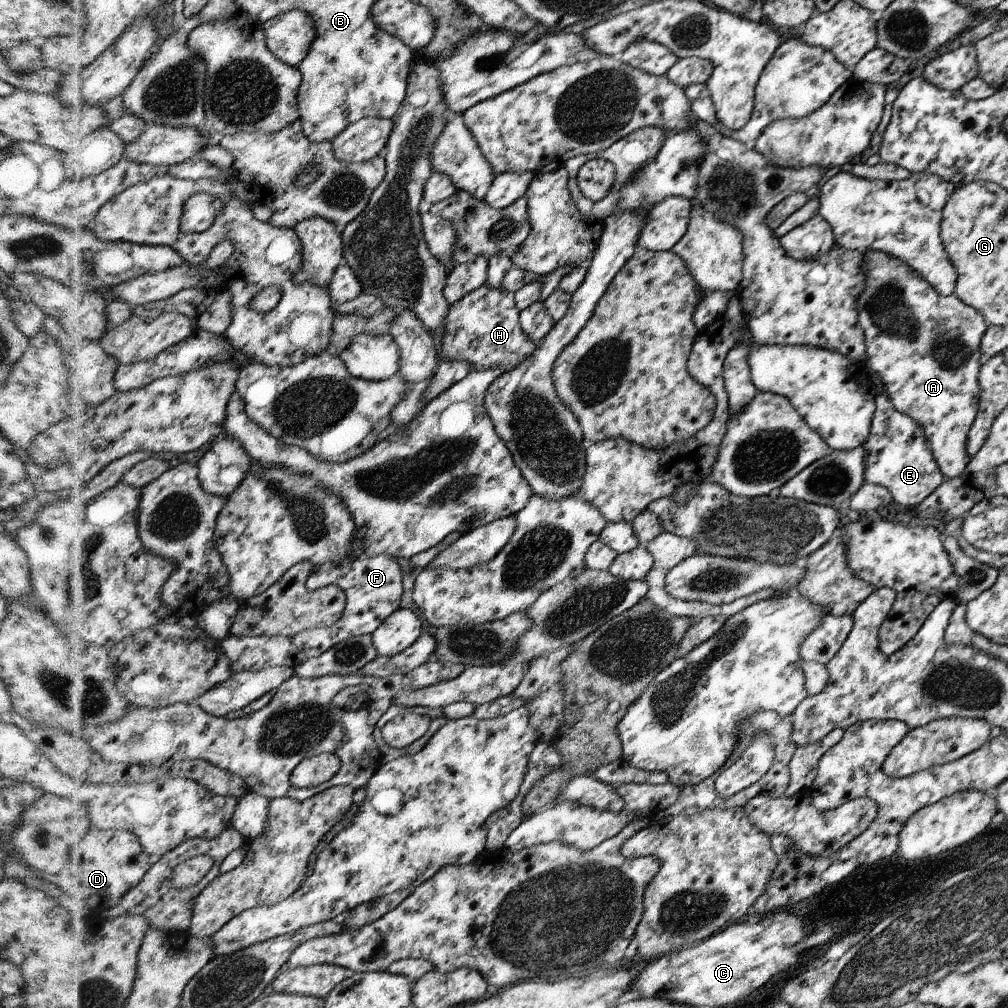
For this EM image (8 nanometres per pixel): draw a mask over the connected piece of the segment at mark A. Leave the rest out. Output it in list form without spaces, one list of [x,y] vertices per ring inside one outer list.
[[[869,250],[864,252],[866,262],[863,264],[863,269],[867,273],[867,283],[863,294],[859,296],[859,316],[858,321],[863,327],[863,332],[866,334],[866,361],[865,364],[870,372],[874,372],[887,392],[887,395],[891,397],[892,404],[895,405],[901,413],[906,416],[912,417],[912,420],[922,425],[928,440],[928,446],[935,456],[935,460],[939,465],[940,470],[943,472],[943,476],[946,479],[955,479],[966,471],[967,464],[971,460],[971,455],[967,451],[967,438],[970,434],[972,423],[975,422],[975,418],[979,409],[979,368],[981,367],[981,347],[982,338],[986,334],[988,324],[983,313],[978,312],[972,305],[967,305],[963,300],[960,300],[956,295],[941,295],[936,292],[935,288],[932,288],[928,281],[925,281],[919,273],[906,264],[902,259],[898,257],[890,256],[888,253],[883,253],[876,250]]]

